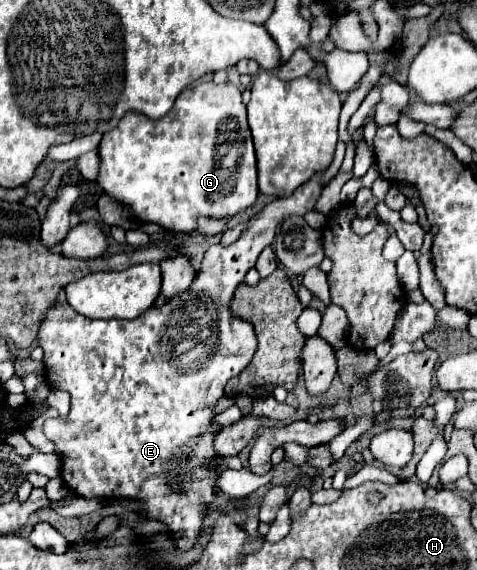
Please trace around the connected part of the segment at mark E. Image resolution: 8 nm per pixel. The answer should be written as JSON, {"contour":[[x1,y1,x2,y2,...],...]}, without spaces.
{"contour":[[325,170,315,172,313,178,299,186,291,196,267,204,255,218,251,218,249,228,235,244,211,246,205,252,193,286,179,294,179,298,173,298,173,302,169,300,161,306,153,306,135,320,89,320,75,312,67,302,49,308,37,336,39,346,45,350,45,376,51,388,71,394,71,412,67,420,45,420,45,434,61,452,61,478,77,496,145,500,143,512,149,518,163,520,167,530,177,538,181,550,195,544,217,478,217,474,211,472,215,466,199,466,203,458,215,458,211,408,223,396,227,380,241,374,257,348,251,324,233,318,229,302,247,270,255,266,257,256,273,242,277,226,289,216,303,216,313,210,325,188,323,176]]}

